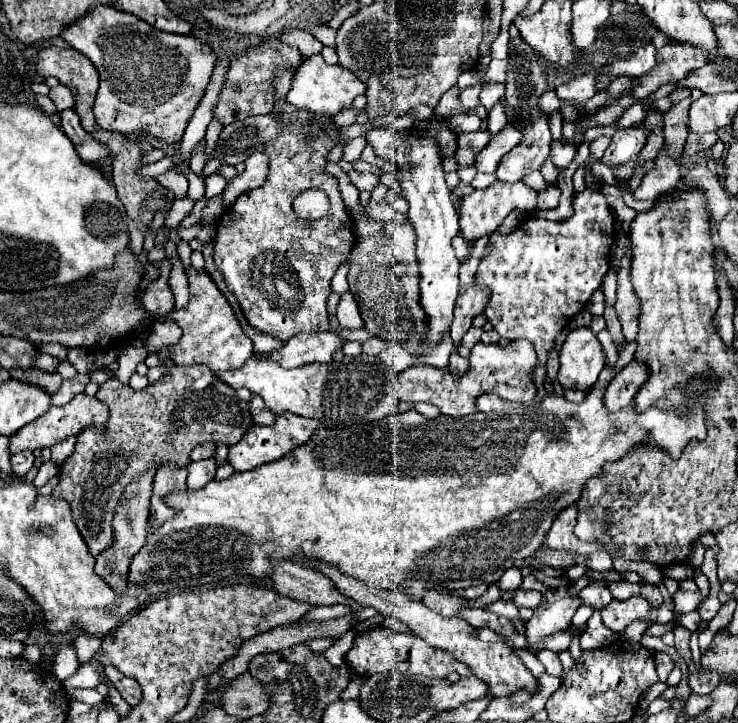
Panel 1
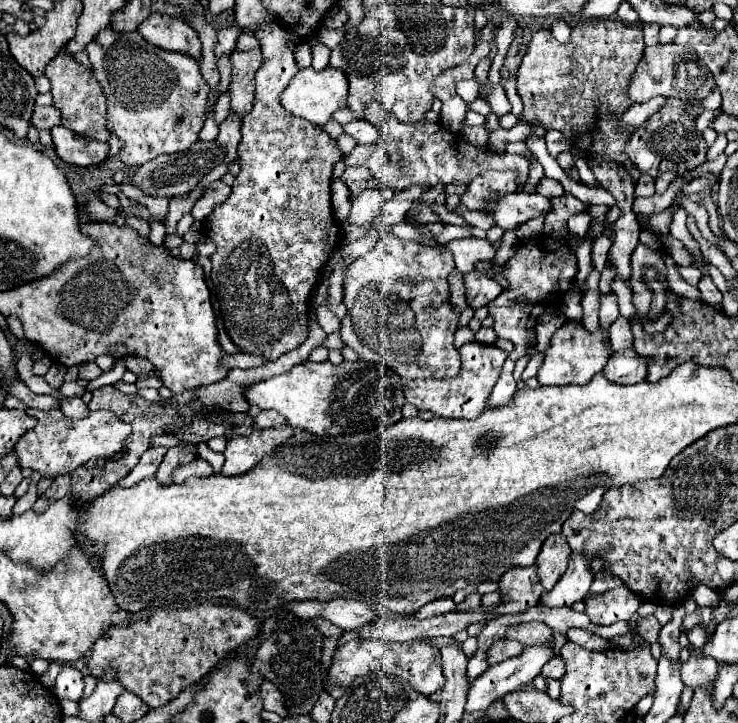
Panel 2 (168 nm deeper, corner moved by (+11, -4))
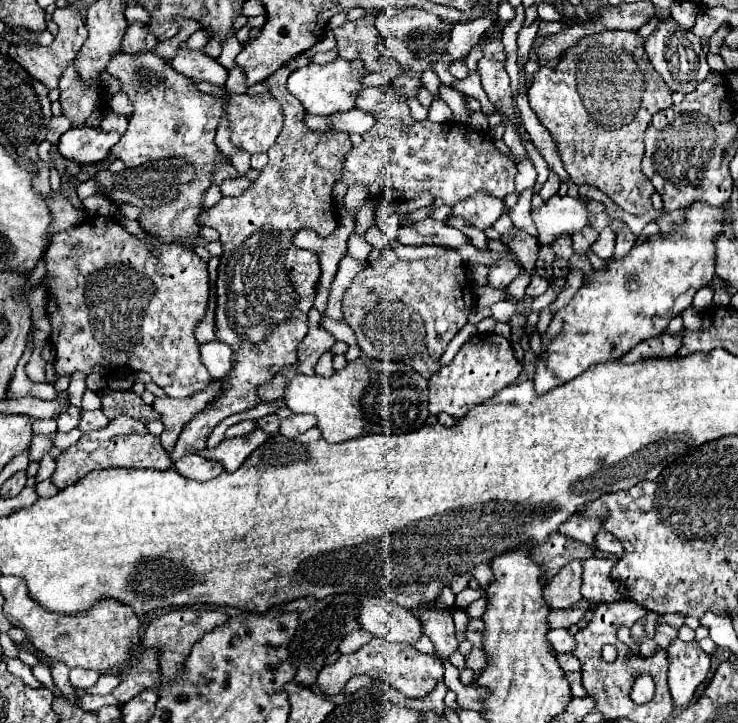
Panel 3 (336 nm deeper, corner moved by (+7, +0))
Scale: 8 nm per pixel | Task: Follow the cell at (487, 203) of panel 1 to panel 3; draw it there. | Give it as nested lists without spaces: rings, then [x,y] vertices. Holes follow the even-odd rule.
[[[552,195],[544,205],[536,207],[530,211],[532,221],[536,223],[536,229],[540,233],[540,255],[536,263],[536,271],[550,279],[552,277],[552,267],[550,263],[554,261],[554,251],[552,251],[552,241],[560,237],[562,233],[576,233],[584,225],[588,225],[588,215],[586,207],[580,199],[574,199],[570,195]]]

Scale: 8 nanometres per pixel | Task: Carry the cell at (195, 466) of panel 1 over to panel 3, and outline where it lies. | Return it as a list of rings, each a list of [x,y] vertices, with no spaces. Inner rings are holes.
[[[198,453],[182,457],[180,461],[174,463],[174,467],[182,477],[190,477],[190,479],[198,479],[198,481],[208,481],[224,471],[224,467],[218,461],[206,459]]]

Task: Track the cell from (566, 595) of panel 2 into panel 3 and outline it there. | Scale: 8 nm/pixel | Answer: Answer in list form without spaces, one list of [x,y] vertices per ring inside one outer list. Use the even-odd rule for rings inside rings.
[[[570,517],[562,527],[560,527],[560,533],[574,539],[574,541],[580,541],[582,545],[594,549],[594,541],[596,541],[596,533],[600,531],[600,521],[596,519],[584,519],[584,517]]]

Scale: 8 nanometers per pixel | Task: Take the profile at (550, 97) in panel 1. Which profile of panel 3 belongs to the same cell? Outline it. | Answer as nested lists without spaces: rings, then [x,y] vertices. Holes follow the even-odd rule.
[[[674,21],[662,23],[658,25],[658,29],[646,39],[646,55],[650,59],[650,63],[654,65],[656,73],[662,75],[662,79],[666,81],[666,85],[672,91],[680,91],[680,93],[690,93],[694,91],[710,73],[710,67],[706,63],[706,53],[702,51],[700,39],[696,35],[692,35],[692,31],[680,27]]]

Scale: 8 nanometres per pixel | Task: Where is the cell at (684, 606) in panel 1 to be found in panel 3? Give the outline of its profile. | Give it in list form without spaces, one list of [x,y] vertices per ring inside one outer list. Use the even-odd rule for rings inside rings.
[[[674,639],[668,645],[668,687],[674,707],[684,707],[692,701],[696,687],[706,679],[710,669],[710,657],[696,645],[696,641],[684,643]]]

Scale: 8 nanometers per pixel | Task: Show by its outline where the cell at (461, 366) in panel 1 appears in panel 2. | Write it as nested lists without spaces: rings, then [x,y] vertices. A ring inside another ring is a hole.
[[[384,233],[380,237],[380,241],[376,243],[376,247],[356,259],[348,271],[346,271],[346,281],[344,281],[344,305],[348,307],[348,315],[346,319],[342,321],[342,329],[340,329],[340,337],[344,341],[344,345],[352,347],[356,353],[358,353],[358,359],[360,361],[368,361],[368,363],[384,363],[388,365],[390,369],[394,369],[400,377],[404,379],[446,379],[446,377],[456,377],[458,371],[460,371],[460,355],[458,351],[454,349],[452,345],[452,339],[454,339],[454,333],[458,329],[458,319],[460,319],[460,311],[450,303],[450,285],[448,285],[448,277],[454,273],[456,265],[454,265],[454,257],[448,249],[444,249],[442,245],[440,247],[428,247],[428,245],[422,245],[422,243],[408,243],[408,241],[402,241],[398,237],[394,237],[392,233]]]

